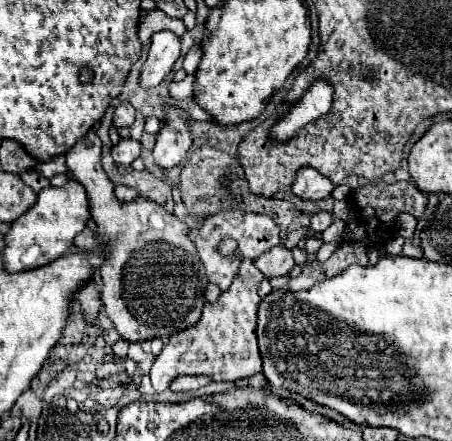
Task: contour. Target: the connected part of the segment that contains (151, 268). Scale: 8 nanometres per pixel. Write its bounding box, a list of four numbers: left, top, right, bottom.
[67,130,207,342]

